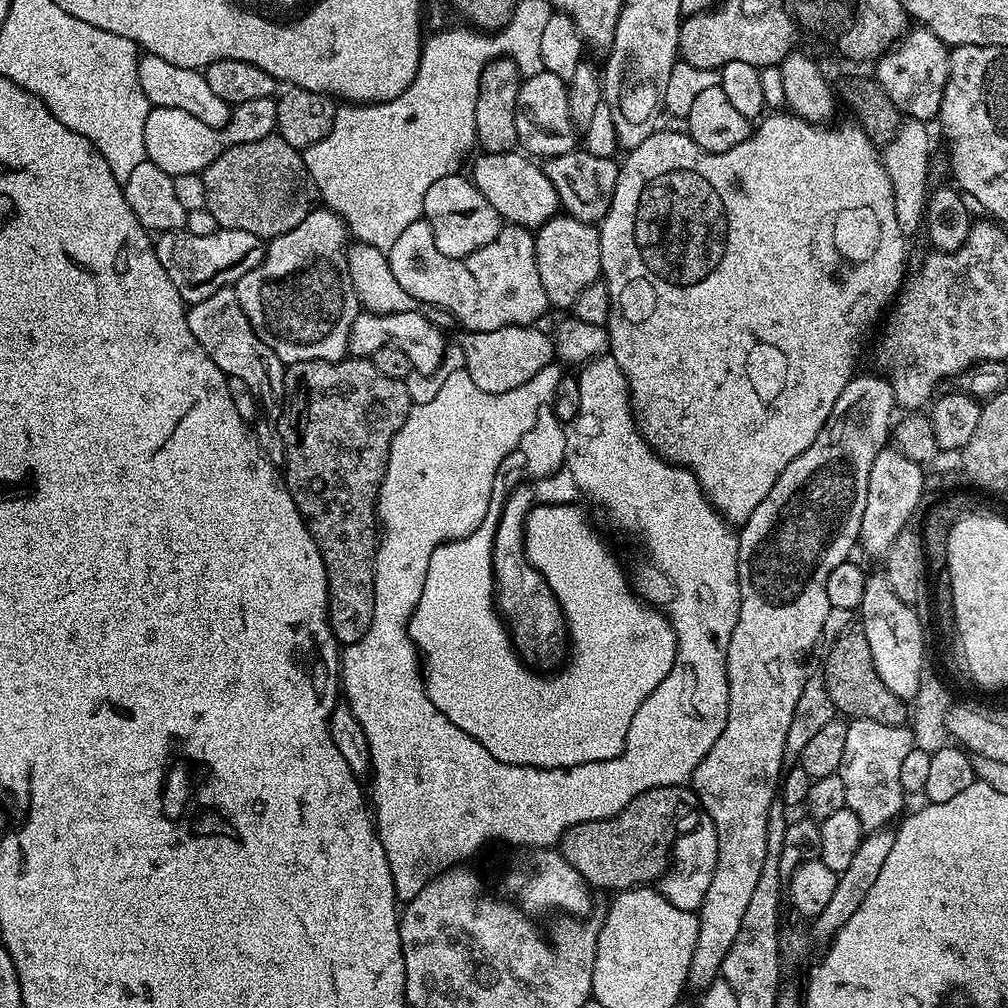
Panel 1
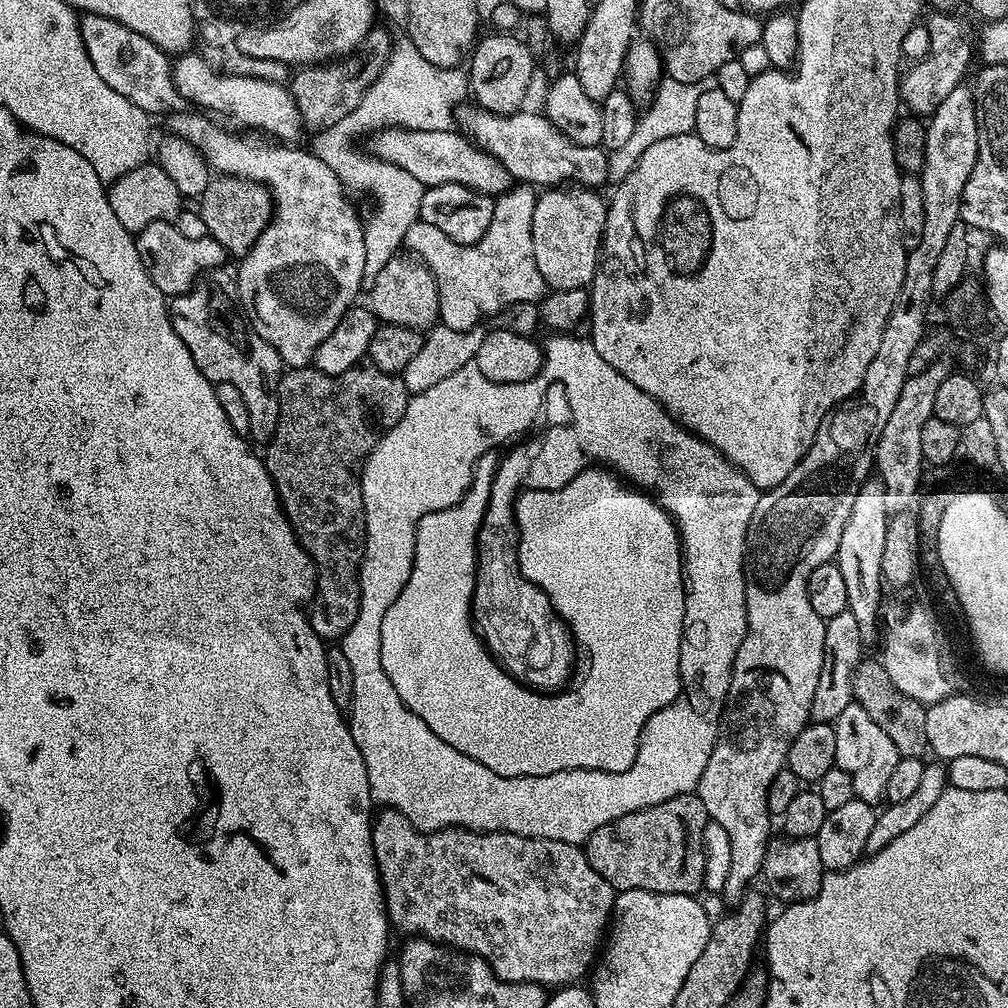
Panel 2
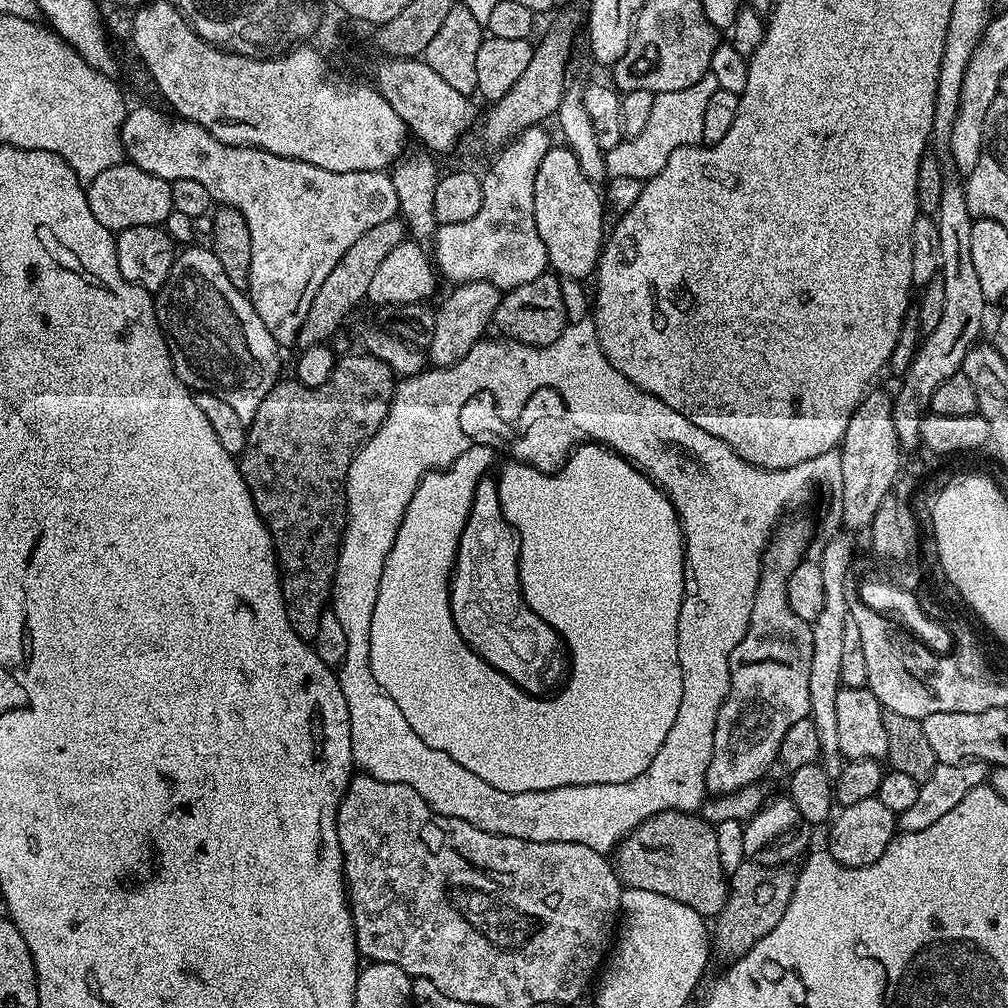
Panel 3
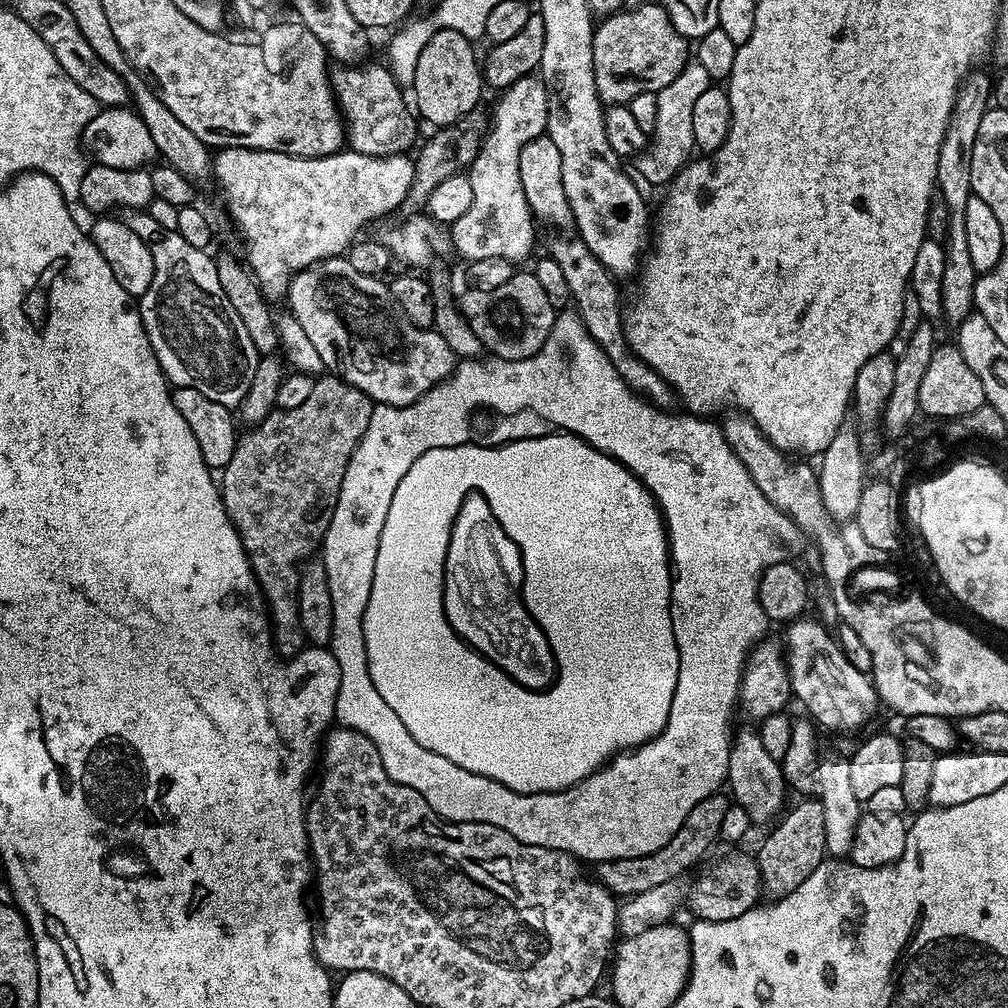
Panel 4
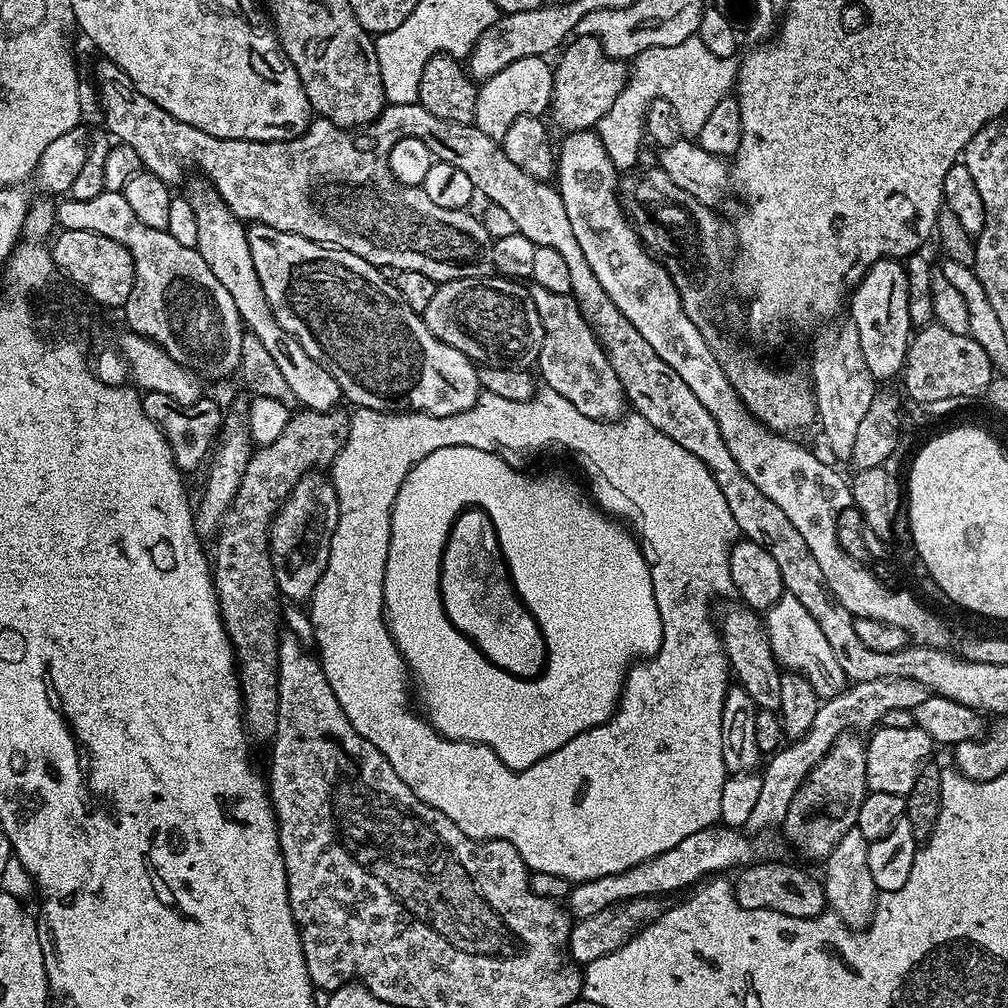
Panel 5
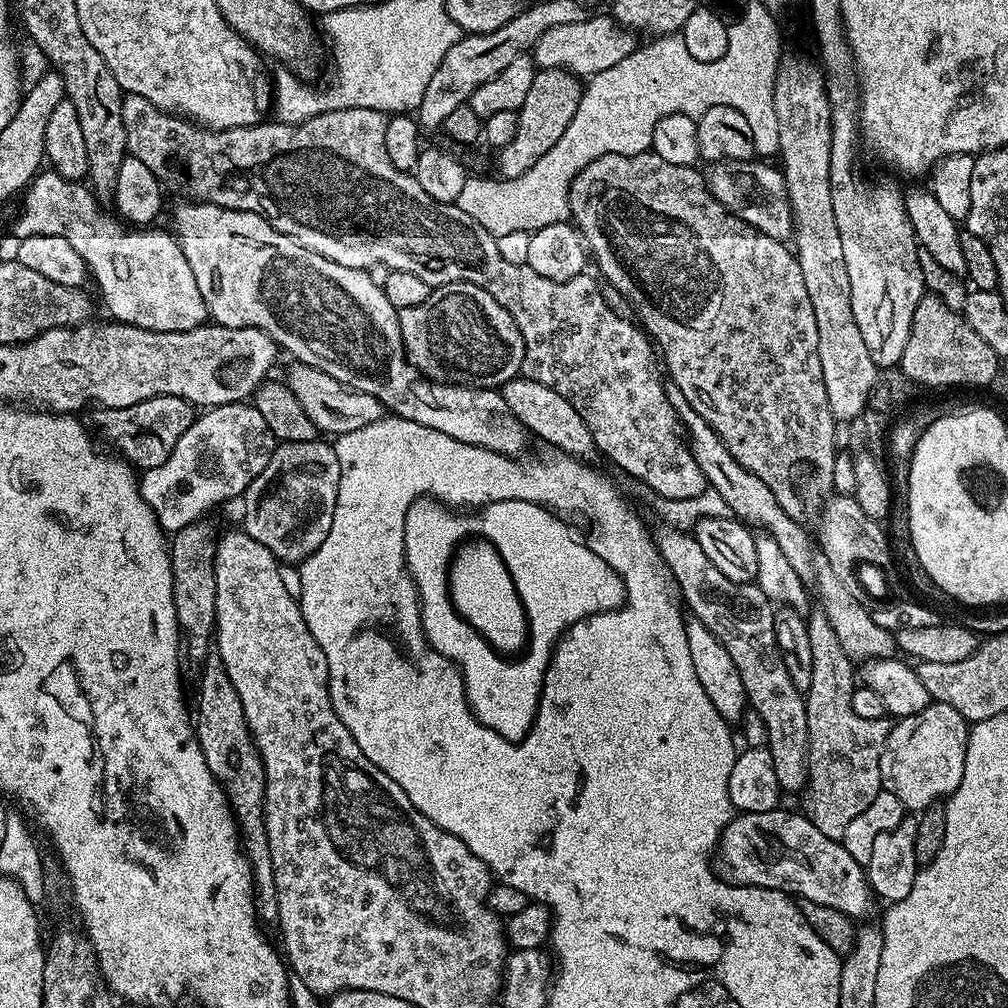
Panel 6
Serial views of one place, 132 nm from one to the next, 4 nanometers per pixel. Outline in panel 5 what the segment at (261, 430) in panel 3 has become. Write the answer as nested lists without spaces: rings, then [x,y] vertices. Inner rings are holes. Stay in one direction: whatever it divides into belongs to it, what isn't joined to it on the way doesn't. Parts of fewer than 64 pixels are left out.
[[[300,410],[297,411],[297,413],[297,416],[296,413],[289,415],[286,430],[282,430],[282,434],[278,434],[278,438],[274,438],[274,442],[265,444],[256,451],[253,451],[250,462],[246,466],[246,474],[242,474],[242,486],[238,486],[238,494],[234,494],[232,509],[224,515],[224,520],[220,523],[220,531],[214,538],[214,543],[216,543],[216,560],[214,556],[216,597],[220,603],[220,617],[224,623],[224,628],[228,631],[228,638],[231,640],[233,649],[236,653],[238,675],[240,678],[240,698],[244,710],[244,722],[248,730],[248,735],[253,741],[264,740],[264,742],[268,742],[276,735],[276,711],[278,710],[278,670],[280,669],[280,638],[282,635],[282,597],[278,590],[278,586],[276,585],[274,570],[272,569],[272,555],[268,549],[268,531],[272,525],[272,519],[276,516],[276,511],[284,505],[285,498],[292,493],[294,486],[303,476],[308,475],[309,472],[327,469],[332,461],[335,460],[337,454],[342,450],[342,446],[348,437],[349,417],[347,415],[343,416],[343,414],[340,413],[340,410],[333,410],[331,412],[309,412],[307,410]]]

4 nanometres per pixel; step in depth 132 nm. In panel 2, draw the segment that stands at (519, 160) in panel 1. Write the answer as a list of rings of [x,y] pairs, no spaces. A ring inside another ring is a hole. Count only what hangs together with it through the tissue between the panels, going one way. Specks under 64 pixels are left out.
[[[381,128],[370,141],[371,155],[406,170],[406,174],[414,174],[414,178],[418,178],[418,182],[422,182],[425,188],[457,184],[495,198],[514,184],[512,176],[502,166],[502,162],[498,162],[498,158],[483,152],[456,130]]]

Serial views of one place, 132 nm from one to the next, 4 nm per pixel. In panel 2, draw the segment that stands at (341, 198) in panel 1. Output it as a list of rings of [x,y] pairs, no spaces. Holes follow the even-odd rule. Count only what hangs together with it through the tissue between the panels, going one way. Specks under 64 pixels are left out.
[[[338,122],[332,128],[317,131],[316,142],[311,144],[310,148],[318,158],[322,158],[322,162],[326,162],[326,166],[330,166],[330,170],[334,170],[334,174],[349,193],[365,192],[366,195],[372,196],[373,202],[376,203],[372,213],[366,216],[364,225],[366,242],[364,275],[373,278],[386,262],[390,262],[404,248],[406,230],[410,230],[410,226],[414,226],[414,222],[420,219],[425,186],[422,182],[418,182],[418,178],[414,178],[414,174],[406,174],[406,170],[390,162],[380,160],[367,151],[356,152],[354,139],[348,134],[352,132],[352,128],[360,128],[360,124]]]

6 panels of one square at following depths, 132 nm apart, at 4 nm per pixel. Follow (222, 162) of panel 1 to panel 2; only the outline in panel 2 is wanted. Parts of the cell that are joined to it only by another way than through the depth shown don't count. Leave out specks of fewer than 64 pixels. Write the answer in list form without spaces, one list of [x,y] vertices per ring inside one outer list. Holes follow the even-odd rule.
[[[217,175],[209,179],[206,190],[198,198],[198,211],[206,230],[212,239],[218,241],[229,257],[243,258],[258,242],[258,238],[268,228],[274,211],[272,193],[255,180],[241,176]]]

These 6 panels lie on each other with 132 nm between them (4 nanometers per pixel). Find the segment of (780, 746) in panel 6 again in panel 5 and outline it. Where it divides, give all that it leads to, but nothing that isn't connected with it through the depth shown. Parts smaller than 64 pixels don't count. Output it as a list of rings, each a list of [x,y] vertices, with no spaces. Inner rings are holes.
[[[741,602],[724,604],[714,616],[714,623],[724,644],[728,656],[728,667],[735,683],[750,694],[750,698],[760,710],[776,710],[781,697],[781,669],[778,667],[772,647],[768,641],[768,630],[765,621],[747,605]]]

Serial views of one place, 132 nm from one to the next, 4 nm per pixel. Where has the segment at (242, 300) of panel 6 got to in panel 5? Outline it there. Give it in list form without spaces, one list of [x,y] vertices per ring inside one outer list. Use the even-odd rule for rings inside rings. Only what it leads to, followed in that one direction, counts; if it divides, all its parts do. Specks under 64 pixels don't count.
[[[259,222],[253,223],[248,228],[248,241],[250,242],[250,254],[254,258],[254,270],[258,274],[258,282],[262,282],[262,290],[266,294],[266,302],[270,306],[274,318],[278,318],[278,324],[282,326],[282,330],[289,332],[302,346],[302,350],[306,350],[306,354],[310,354],[310,358],[314,358],[314,362],[318,362],[318,366],[325,368],[334,378],[334,382],[338,382],[345,401],[353,400],[353,405],[379,412],[409,411],[425,412],[431,416],[453,416],[470,410],[480,399],[482,389],[476,373],[477,365],[473,364],[466,354],[462,354],[462,350],[454,350],[454,346],[446,346],[446,342],[434,338],[434,334],[430,334],[430,330],[426,326],[423,315],[410,310],[410,306],[406,306],[406,302],[402,302],[402,294],[398,294],[395,283],[389,277],[387,280],[384,277],[387,275],[375,264],[366,262],[366,258],[358,258],[358,254],[350,254],[341,248],[330,248],[326,244],[315,244],[313,240],[307,240],[304,236],[283,232]]]

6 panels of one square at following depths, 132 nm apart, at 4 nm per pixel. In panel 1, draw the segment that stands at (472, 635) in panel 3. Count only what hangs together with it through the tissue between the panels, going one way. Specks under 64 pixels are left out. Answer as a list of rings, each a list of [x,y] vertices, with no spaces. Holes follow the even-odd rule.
[[[499,518],[493,519],[490,526],[498,526],[496,534],[500,539],[498,539],[498,547],[496,547],[496,576],[498,576],[498,580],[496,580],[494,592],[490,596],[488,612],[494,612],[494,618],[496,618],[498,626],[502,628],[502,634],[508,642],[512,656],[530,676],[540,678],[540,680],[558,680],[558,676],[562,676],[574,660],[576,642],[574,642],[572,634],[562,626],[558,606],[542,580],[542,568],[538,564],[534,564],[526,552],[528,542],[526,542],[526,538],[522,538],[524,528],[516,528],[516,520],[499,520]]]

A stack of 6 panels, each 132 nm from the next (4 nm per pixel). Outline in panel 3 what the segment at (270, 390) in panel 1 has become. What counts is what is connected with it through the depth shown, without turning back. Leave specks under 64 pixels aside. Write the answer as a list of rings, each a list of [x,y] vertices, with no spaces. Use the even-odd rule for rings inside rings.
[[[188,246],[175,253],[172,269],[166,282],[155,293],[156,317],[164,340],[168,344],[168,353],[174,370],[182,383],[193,390],[215,390],[231,408],[242,418],[245,426],[251,424],[262,398],[270,394],[276,384],[280,368],[280,356],[276,339],[262,326],[262,318],[254,310],[252,301],[222,270],[222,262],[213,254],[211,247],[196,248]]]

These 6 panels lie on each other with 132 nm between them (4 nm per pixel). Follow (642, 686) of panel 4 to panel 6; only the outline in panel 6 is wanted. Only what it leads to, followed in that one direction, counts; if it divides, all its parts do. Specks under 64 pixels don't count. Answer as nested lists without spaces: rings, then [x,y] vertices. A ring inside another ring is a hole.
[[[421,498],[415,500],[406,514],[406,562],[408,573],[416,584],[416,593],[420,595],[420,617],[424,627],[424,637],[432,645],[438,654],[450,658],[456,663],[464,674],[464,693],[468,699],[468,706],[472,713],[481,720],[486,727],[494,730],[499,736],[507,740],[518,741],[532,729],[536,720],[536,707],[540,705],[540,692],[544,689],[544,675],[548,664],[552,660],[552,652],[556,648],[564,631],[574,622],[578,622],[587,616],[593,616],[599,612],[608,612],[612,608],[619,608],[625,603],[624,582],[610,565],[608,565],[597,552],[590,551],[587,543],[583,544],[574,533],[564,532],[560,529],[561,517],[555,511],[541,508],[534,502],[525,500],[504,500],[504,532],[516,540],[516,544],[524,544],[524,548],[516,548],[516,556],[524,552],[524,568],[516,568],[516,572],[544,572],[544,576],[552,576],[552,580],[544,580],[544,588],[520,588],[524,596],[518,596],[528,608],[526,612],[532,618],[532,632],[534,632],[534,644],[532,644],[532,656],[530,662],[522,664],[506,664],[498,662],[494,654],[482,644],[482,640],[466,626],[462,624],[450,610],[446,600],[446,588],[450,582],[450,548],[452,542],[458,540],[458,536],[464,534],[464,524],[470,522],[467,514],[460,510],[453,510],[445,506],[435,498]]]

